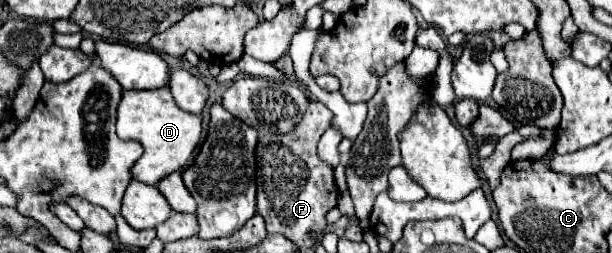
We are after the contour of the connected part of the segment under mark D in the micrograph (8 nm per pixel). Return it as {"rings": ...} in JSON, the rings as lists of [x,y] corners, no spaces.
{"rings":[[[170,88],[158,90],[128,90],[118,108],[118,136],[138,140],[144,146],[144,156],[134,164],[132,176],[144,184],[156,186],[162,178],[192,164],[196,146],[202,134],[202,116],[176,108]]]}

